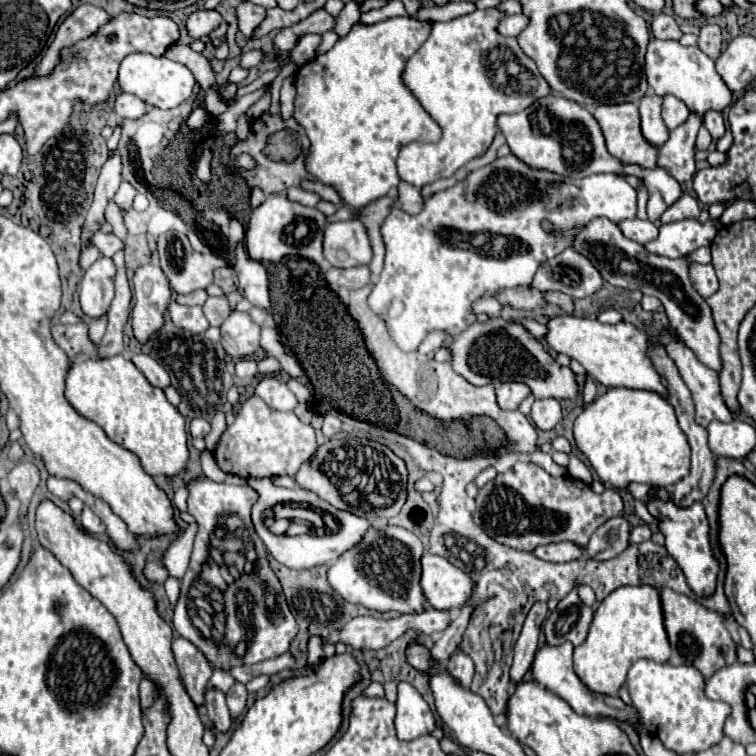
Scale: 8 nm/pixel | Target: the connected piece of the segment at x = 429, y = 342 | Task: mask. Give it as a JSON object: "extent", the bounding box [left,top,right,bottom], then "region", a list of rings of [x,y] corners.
{"extent":[418,331,448,355],"region":[[[432,331],[432,333],[422,341],[422,345],[418,347],[418,351],[430,355],[432,351],[440,349],[446,341],[448,341],[448,333],[446,333],[446,331]]]}

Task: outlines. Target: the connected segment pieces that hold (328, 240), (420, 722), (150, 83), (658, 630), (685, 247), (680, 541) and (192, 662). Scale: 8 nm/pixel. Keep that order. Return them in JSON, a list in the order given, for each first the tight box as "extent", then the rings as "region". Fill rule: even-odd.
[{"extent":[324,221,372,267],"region":[[[334,221],[324,233],[324,257],[334,267],[368,265],[372,259],[370,241],[362,221]]]},{"extent":[396,683,436,741],"region":[[[398,683],[398,701],[396,701],[396,731],[402,741],[414,741],[426,733],[432,733],[436,727],[434,715],[422,695],[410,683]]]},{"extent":[118,53,196,109],"region":[[[132,53],[120,63],[118,83],[122,91],[140,97],[148,105],[154,105],[158,109],[172,109],[192,95],[192,87],[196,81],[188,67],[182,63],[170,61],[166,57],[154,57],[150,53]]]},{"extent":[574,585,670,695],"region":[[[652,585],[620,587],[612,591],[594,611],[586,641],[574,649],[574,671],[594,693],[616,695],[624,685],[632,663],[642,657],[658,663],[664,663],[670,657],[660,591]]]},{"extent":[644,219,718,259],"region":[[[682,219],[676,223],[662,225],[660,235],[654,241],[646,243],[644,247],[650,253],[676,259],[696,251],[698,247],[710,245],[716,233],[718,225],[712,219],[708,219],[706,223],[700,223],[698,219]]]},{"extent":[646,495,718,597],"region":[[[672,495],[662,501],[662,499],[652,499],[646,503],[646,509],[650,511],[650,515],[654,519],[658,519],[658,529],[666,539],[666,549],[668,553],[676,559],[676,563],[680,565],[680,569],[686,575],[688,585],[692,587],[692,591],[696,595],[708,597],[714,593],[716,587],[716,573],[718,573],[718,561],[712,557],[712,549],[710,549],[710,539],[708,539],[708,521],[706,521],[706,513],[702,503],[692,503],[688,509],[680,507],[674,503]]]},{"extent":[172,637,214,707],"region":[[[176,637],[172,641],[172,653],[188,695],[198,707],[204,705],[204,689],[214,671],[212,665],[208,665],[206,657],[184,637]]]}]

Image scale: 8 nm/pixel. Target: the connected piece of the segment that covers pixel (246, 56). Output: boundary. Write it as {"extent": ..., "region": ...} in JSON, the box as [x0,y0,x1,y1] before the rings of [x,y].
{"extent":[240,51,268,69],"region":[[[246,51],[246,53],[242,53],[240,65],[242,65],[244,69],[252,69],[252,67],[256,67],[258,63],[262,63],[264,57],[268,57],[264,51]]]}

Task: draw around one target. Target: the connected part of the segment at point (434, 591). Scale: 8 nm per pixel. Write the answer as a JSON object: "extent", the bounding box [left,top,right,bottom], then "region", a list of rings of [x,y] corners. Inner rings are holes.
{"extent":[420,553,472,609],"region":[[[432,553],[422,555],[420,585],[434,609],[460,607],[468,603],[472,593],[472,579],[444,557]]]}

